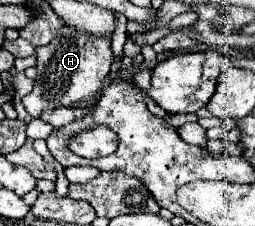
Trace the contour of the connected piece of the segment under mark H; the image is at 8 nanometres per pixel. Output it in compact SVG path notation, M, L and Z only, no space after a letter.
M63 25L59 35L45 47L37 47L37 79L35 87L29 95L23 97L23 105L27 113L37 119L43 111L55 107L73 107L77 101L95 97L97 91L103 89L105 77L109 75L111 63L115 61L111 51L111 39L103 39L101 35L87 35L87 31L75 31L73 27Z

